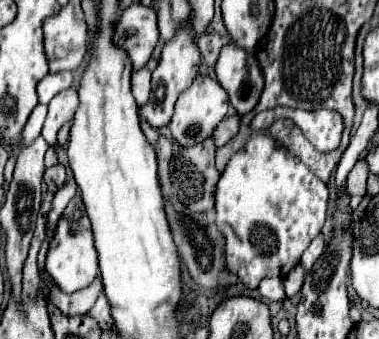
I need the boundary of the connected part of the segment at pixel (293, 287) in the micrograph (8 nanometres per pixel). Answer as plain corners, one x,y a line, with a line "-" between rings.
297,264
297,266
287,274
287,278
285,278
285,292
287,292
289,298
295,296
295,294
301,290
303,278
305,278
305,268
303,268
301,264

